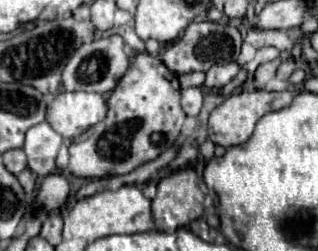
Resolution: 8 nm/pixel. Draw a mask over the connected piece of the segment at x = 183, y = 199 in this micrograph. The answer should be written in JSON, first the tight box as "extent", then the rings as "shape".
{"extent":[152,169,204,233],"shape":[[[180,169],[160,179],[158,195],[152,199],[152,215],[158,231],[174,233],[204,213],[204,195],[198,189],[194,169]]]}

